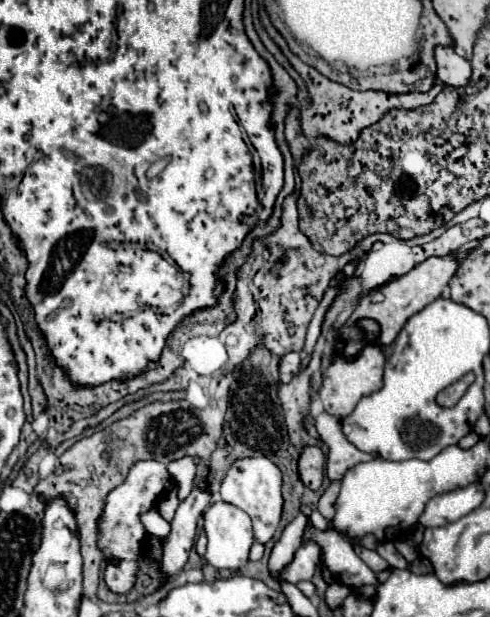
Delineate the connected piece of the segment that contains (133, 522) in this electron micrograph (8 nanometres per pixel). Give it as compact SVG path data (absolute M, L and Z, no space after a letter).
M139 461L131 467L127 479L123 485L113 489L107 495L105 511L99 521L99 549L107 559L117 559L119 565L109 565L105 571L105 583L115 593L127 593L135 583L137 573L137 561L143 555L143 545L147 531L139 519L143 511L149 511L155 507L157 499L163 497L167 491L167 485L173 483L173 477L169 475L167 467L159 461Z

